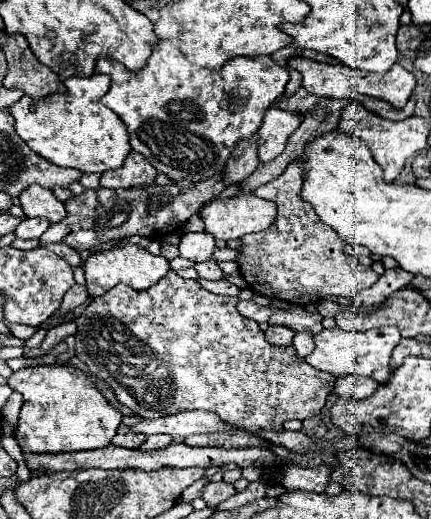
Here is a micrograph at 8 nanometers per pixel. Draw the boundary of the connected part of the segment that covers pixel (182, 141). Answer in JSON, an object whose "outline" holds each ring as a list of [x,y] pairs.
{"outline":[[[178,40],[158,42],[146,68],[140,72],[130,72],[120,62],[106,56],[98,58],[96,72],[102,72],[112,80],[110,90],[106,96],[102,96],[102,102],[126,124],[132,150],[140,152],[158,172],[176,182],[202,182],[220,174],[236,144],[244,138],[252,138],[258,132],[266,110],[284,94],[288,84],[288,70],[278,66],[270,56],[232,58],[220,72],[210,72],[190,64],[180,52]]]}

